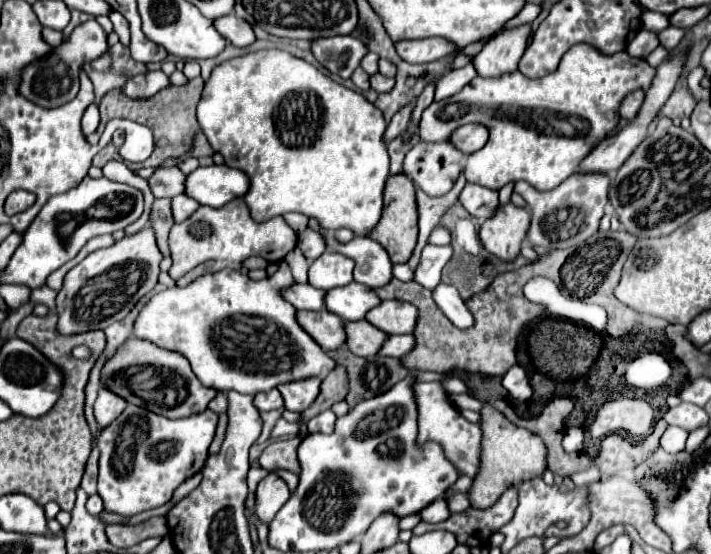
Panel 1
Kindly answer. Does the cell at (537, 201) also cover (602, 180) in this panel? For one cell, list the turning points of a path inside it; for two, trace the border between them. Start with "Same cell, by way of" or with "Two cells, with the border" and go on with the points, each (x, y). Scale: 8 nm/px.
Same cell, by way of (570, 201)

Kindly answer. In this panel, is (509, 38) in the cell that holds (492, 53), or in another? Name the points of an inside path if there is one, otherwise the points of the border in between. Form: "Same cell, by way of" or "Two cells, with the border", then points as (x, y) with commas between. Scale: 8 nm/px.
Same cell, by way of (500, 45)

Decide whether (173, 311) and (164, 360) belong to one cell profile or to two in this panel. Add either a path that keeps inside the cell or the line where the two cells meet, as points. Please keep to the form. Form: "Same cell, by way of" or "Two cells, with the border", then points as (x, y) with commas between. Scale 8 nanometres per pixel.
Two cells, with the border (132, 335), (154, 343), (154, 345), (162, 349), (175, 351), (183, 355), (190, 362), (194, 375), (202, 382), (202, 385), (211, 387), (217, 392)

